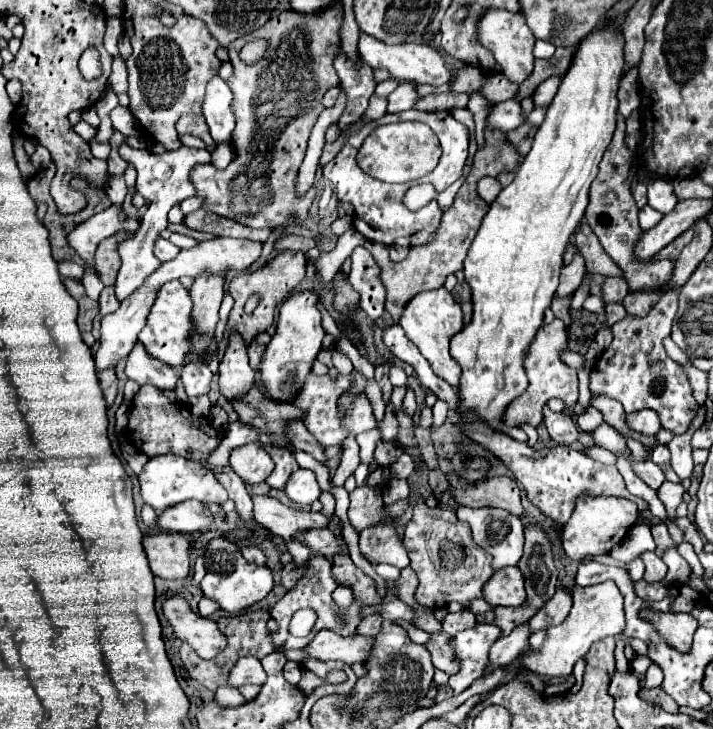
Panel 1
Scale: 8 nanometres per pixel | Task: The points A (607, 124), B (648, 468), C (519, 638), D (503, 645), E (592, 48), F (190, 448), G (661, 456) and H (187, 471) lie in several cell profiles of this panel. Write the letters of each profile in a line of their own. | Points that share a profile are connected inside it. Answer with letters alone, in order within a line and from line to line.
A E
B
C D
F
G
H

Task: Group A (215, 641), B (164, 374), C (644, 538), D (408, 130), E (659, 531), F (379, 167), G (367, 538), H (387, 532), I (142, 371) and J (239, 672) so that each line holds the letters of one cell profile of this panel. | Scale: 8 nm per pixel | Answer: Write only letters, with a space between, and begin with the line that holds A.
A
B I
C
D F
E
G H
J

